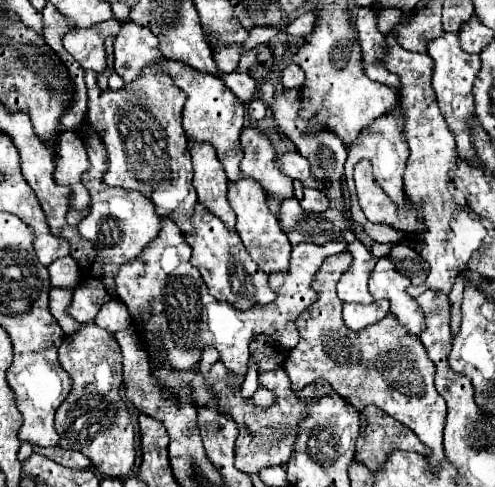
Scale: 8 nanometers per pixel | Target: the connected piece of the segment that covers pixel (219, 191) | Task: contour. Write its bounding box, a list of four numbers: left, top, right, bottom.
[188,143,236,231]

